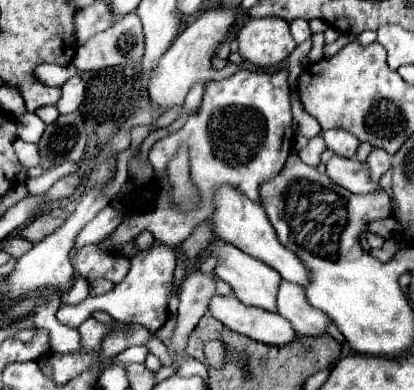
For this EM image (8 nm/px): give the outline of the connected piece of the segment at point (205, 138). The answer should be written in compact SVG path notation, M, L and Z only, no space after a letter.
M281 69L277 73L251 73L251 71L237 71L235 75L223 79L223 81L211 81L207 83L205 95L203 95L203 103L197 115L189 117L187 123L177 131L171 133L163 139L159 139L153 149L149 151L149 161L155 167L155 171L159 175L163 175L169 159L177 153L181 143L189 145L189 153L191 153L191 177L193 183L199 187L201 191L201 205L189 213L179 213L171 207L171 199L169 199L169 191L161 191L161 195L157 197L157 205L153 211L145 213L145 215L131 215L127 217L107 239L101 241L107 243L109 249L115 247L123 247L125 243L129 243L131 239L135 239L141 231L149 231L159 243L169 245L169 247L177 247L181 241L185 241L191 235L191 229L195 225L199 225L201 221L209 219L215 211L215 191L219 185L231 185L241 189L251 201L259 203L259 187L261 183L265 183L267 179L273 179L285 165L291 149L293 149L293 129L291 129L291 89L287 83L287 69Z

